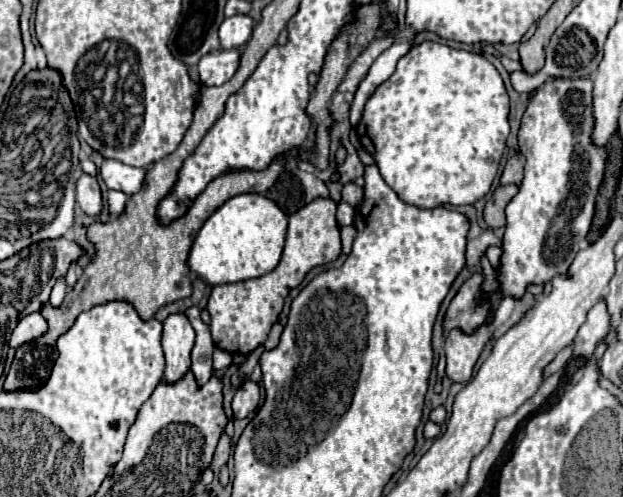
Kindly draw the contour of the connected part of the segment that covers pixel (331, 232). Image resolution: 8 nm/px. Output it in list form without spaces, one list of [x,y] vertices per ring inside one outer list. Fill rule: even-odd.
[[[315,198],[313,202],[289,216],[285,250],[279,266],[273,272],[237,284],[221,284],[211,290],[207,310],[211,312],[211,336],[217,348],[231,354],[253,352],[267,340],[273,322],[283,310],[283,300],[293,288],[303,282],[305,274],[315,266],[323,266],[339,258],[339,224],[335,212],[335,200]]]

